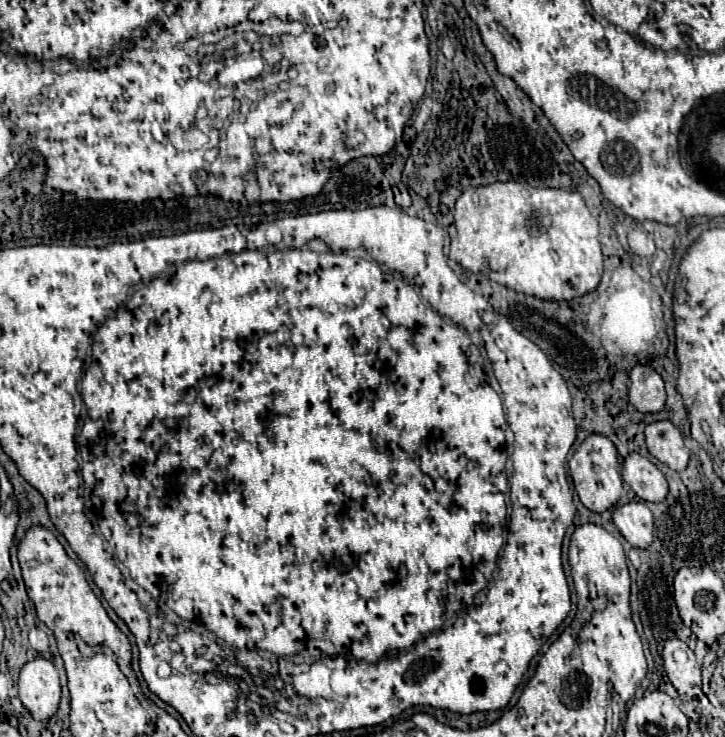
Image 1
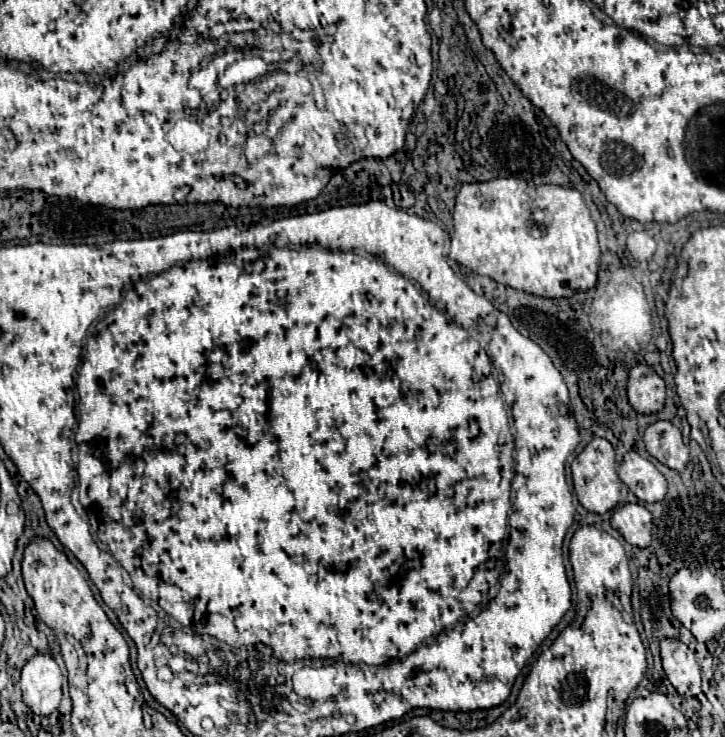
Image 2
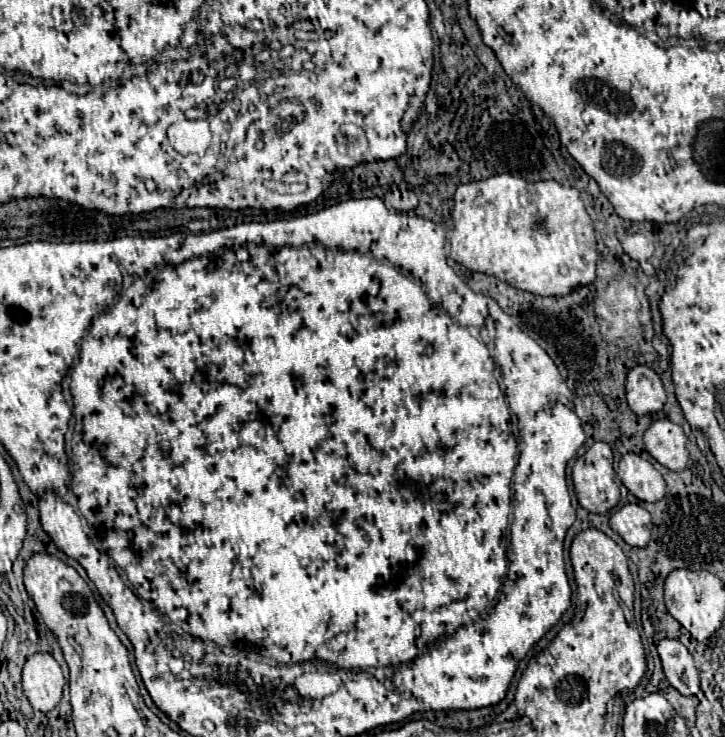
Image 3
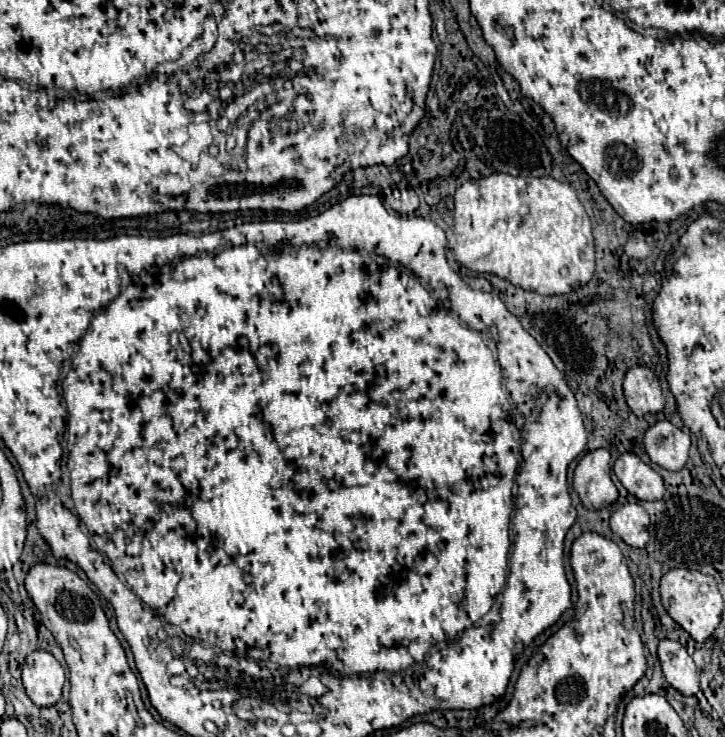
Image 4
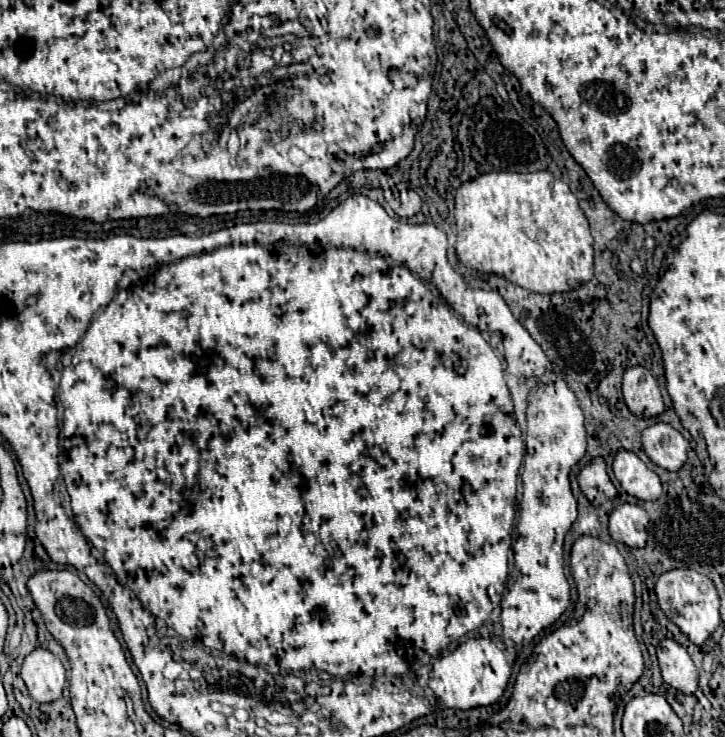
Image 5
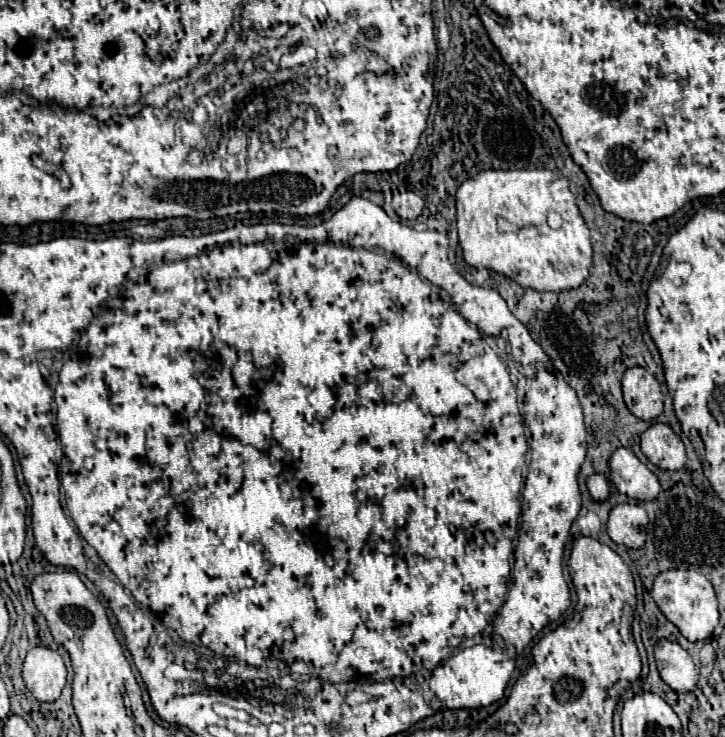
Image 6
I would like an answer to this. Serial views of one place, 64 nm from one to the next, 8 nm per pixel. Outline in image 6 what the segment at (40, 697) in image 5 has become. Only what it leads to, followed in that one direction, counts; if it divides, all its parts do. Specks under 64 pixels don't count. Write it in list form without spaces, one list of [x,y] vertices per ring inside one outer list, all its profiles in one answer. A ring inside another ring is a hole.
[[[36,646],[26,654],[22,678],[36,700],[54,702],[66,684],[64,660],[56,650]]]

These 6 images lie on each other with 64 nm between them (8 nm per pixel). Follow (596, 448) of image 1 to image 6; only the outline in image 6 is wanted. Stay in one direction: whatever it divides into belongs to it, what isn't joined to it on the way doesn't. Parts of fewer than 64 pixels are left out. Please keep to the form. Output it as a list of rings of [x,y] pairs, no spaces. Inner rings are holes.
[[[592,476],[588,478],[588,490],[592,494],[594,500],[602,502],[608,498],[608,484],[606,484],[606,478],[604,476]]]

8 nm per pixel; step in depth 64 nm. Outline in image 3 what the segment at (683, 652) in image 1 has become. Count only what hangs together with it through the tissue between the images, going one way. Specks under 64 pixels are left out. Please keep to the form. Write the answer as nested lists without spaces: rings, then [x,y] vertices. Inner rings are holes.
[[[660,640],[658,654],[668,682],[682,696],[696,696],[700,692],[700,674],[688,648],[678,640]]]

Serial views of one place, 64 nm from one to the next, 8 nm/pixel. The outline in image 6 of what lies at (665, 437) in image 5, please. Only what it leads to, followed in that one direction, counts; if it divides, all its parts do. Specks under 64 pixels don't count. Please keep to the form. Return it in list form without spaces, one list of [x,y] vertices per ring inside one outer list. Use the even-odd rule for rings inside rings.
[[[652,424],[640,440],[644,456],[662,470],[680,470],[686,464],[686,450],[680,436],[666,424]]]

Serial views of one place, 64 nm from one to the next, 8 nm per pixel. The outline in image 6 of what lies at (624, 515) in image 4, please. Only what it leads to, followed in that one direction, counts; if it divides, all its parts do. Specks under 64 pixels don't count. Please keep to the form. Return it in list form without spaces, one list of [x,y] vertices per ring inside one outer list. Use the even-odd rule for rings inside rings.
[[[616,504],[608,518],[608,536],[616,544],[642,548],[646,540],[648,516],[640,504]]]

